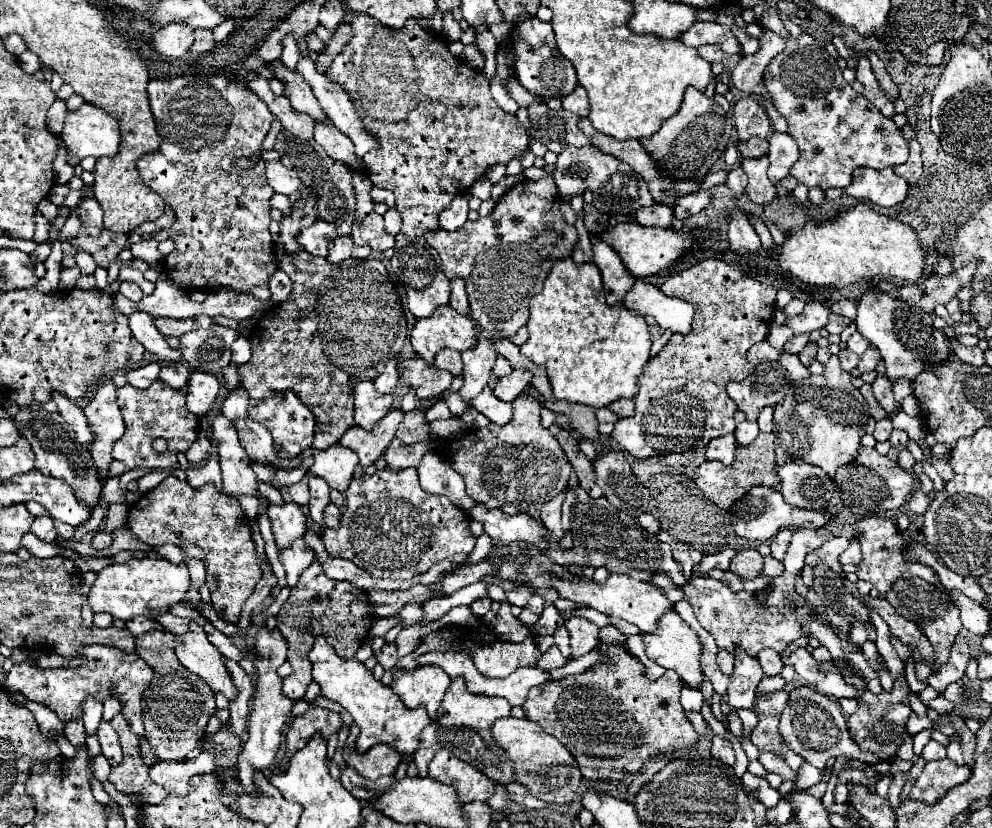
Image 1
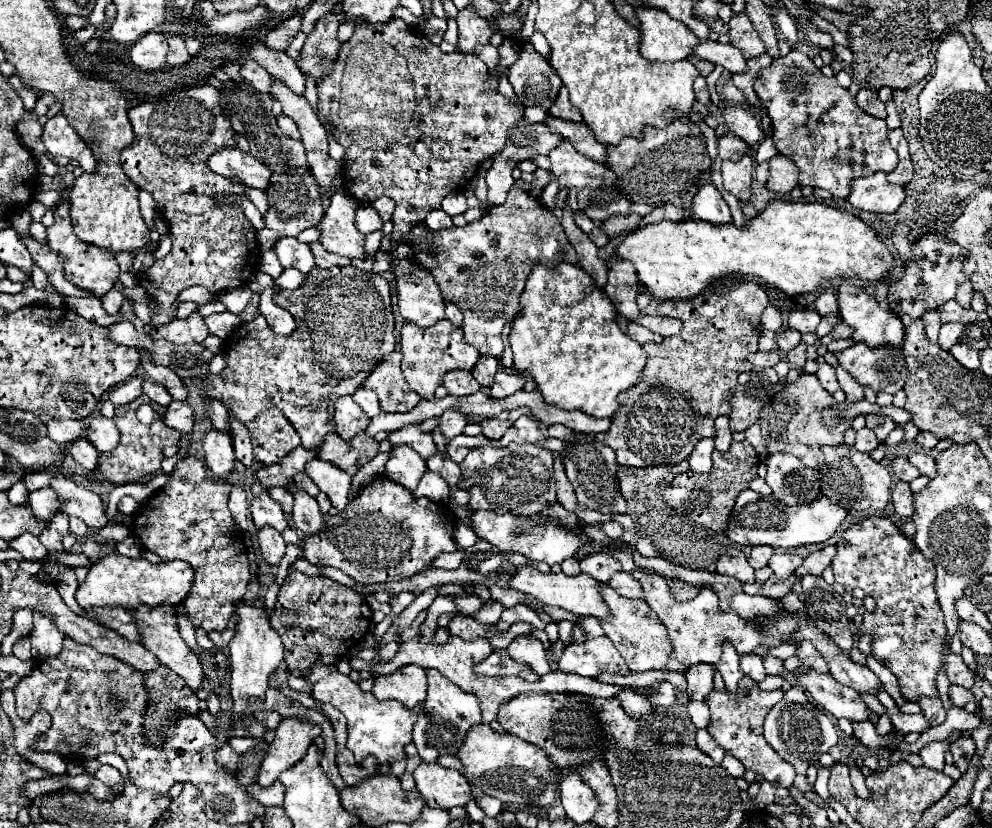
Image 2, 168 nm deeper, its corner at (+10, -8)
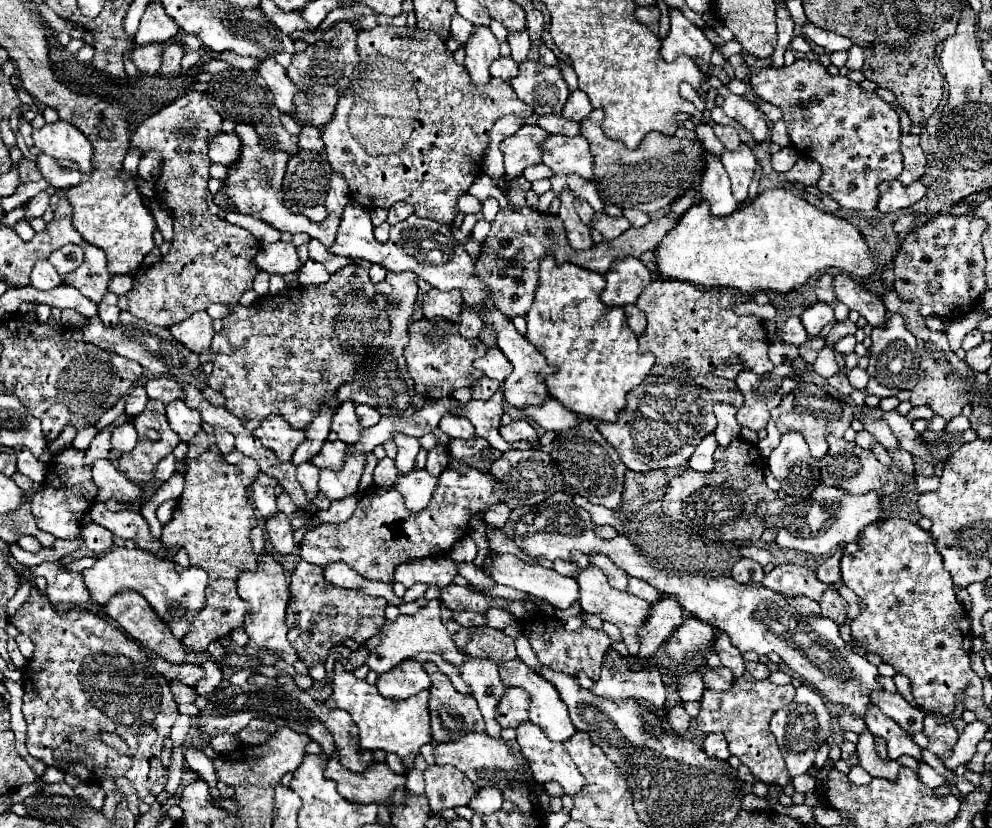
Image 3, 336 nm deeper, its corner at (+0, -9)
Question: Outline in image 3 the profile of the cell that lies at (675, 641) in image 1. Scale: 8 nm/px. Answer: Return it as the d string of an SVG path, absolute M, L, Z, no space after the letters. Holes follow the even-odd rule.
M590 566L588 570L582 570L578 576L574 576L580 584L580 606L586 614L594 614L598 616L600 620L606 620L606 622L612 622L620 628L622 632L622 640L630 652L630 656L636 656L638 650L640 650L640 628L644 626L646 618L648 618L648 612L650 612L650 604L646 604L646 600L634 596L634 594L628 594L628 592L622 592L622 590L616 590L608 584L606 576L602 570L598 570L596 566Z

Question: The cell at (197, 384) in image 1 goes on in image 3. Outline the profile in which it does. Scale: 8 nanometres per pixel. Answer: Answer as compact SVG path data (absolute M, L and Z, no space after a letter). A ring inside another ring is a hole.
M176 400L166 406L166 416L170 428L180 436L182 442L190 442L202 430L202 418L198 412L190 410L182 400Z

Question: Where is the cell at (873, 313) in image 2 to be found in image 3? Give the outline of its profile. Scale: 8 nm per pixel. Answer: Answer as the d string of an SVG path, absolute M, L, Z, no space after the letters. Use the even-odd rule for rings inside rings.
M838 274L834 278L834 292L838 302L846 304L850 310L856 310L860 316L866 318L870 326L884 326L888 320L888 310L882 304L882 298L872 294L870 290L856 284L850 276Z

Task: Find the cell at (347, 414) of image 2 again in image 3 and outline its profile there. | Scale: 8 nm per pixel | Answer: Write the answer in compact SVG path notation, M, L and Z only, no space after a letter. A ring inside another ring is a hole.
M342 402L332 418L332 430L340 440L346 440L346 444L356 444L362 436L362 426L358 424L358 416L354 410L354 402Z

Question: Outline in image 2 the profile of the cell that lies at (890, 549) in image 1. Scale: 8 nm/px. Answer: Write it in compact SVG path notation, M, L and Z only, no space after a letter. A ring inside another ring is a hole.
M868 517L862 523L856 523L854 527L846 529L836 543L836 555L832 559L832 571L836 583L844 585L846 589L860 587L866 591L866 595L874 597L876 611L866 611L863 622L858 631L860 635L872 637L872 655L876 661L880 661L886 669L890 669L898 681L900 691L908 701L918 701L920 697L936 697L936 675L940 669L946 671L948 681L952 685L962 685L966 689L972 689L976 679L970 673L968 665L962 661L960 655L952 653L946 643L946 625L944 625L944 613L940 609L938 597L936 597L936 569L930 559L926 559L920 549L900 531L896 523L892 523L886 517Z

